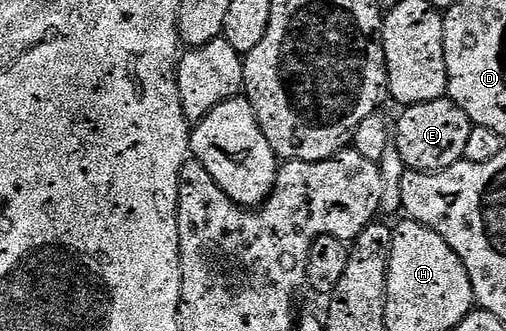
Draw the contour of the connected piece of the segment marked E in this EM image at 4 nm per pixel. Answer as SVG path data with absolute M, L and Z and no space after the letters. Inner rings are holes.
M442 99L406 105L400 112L401 118L395 121L395 144L399 147L399 155L403 155L406 170L438 173L464 158L474 124L453 101Z

